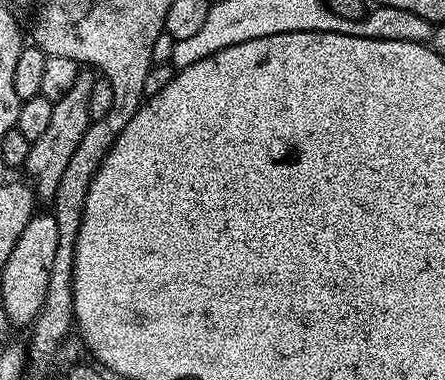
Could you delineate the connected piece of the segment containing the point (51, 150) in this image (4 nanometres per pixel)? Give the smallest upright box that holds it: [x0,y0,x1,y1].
[24,70,97,201]

